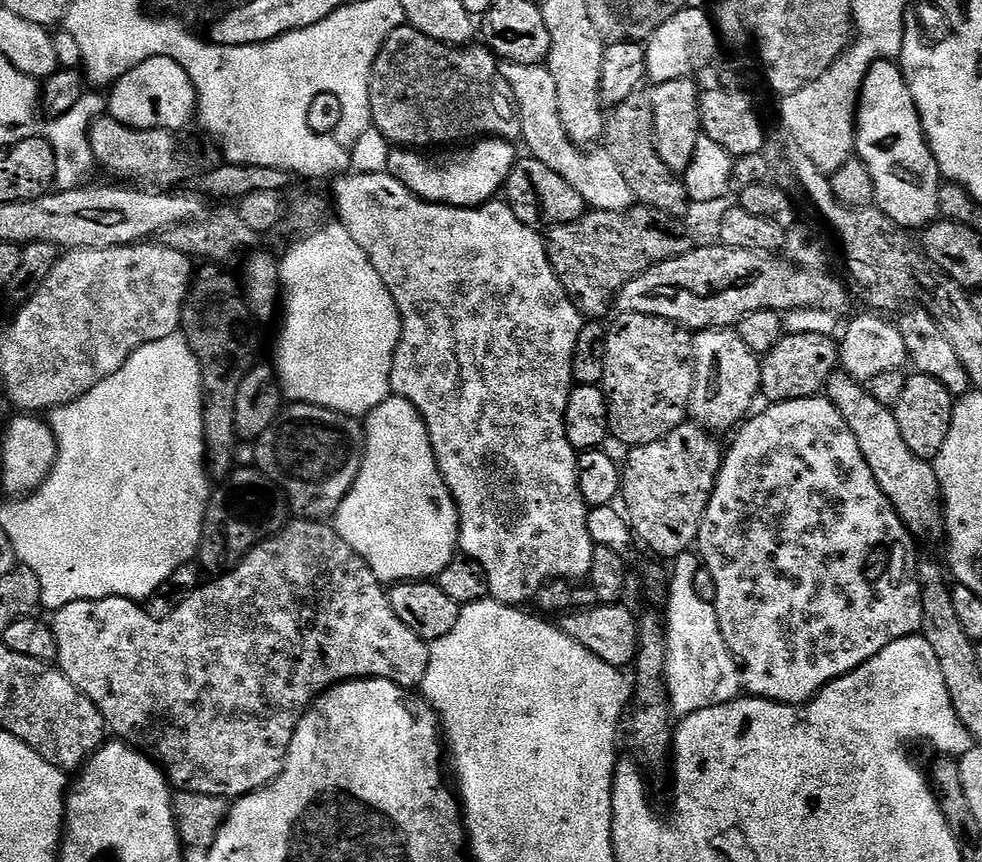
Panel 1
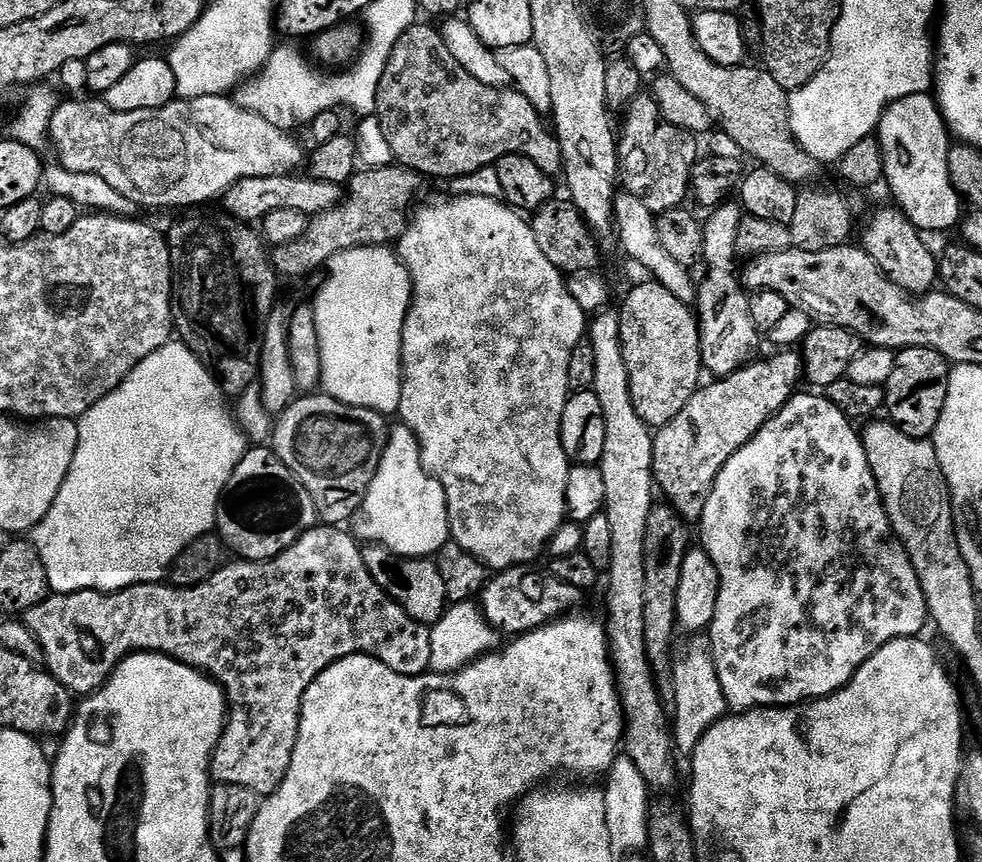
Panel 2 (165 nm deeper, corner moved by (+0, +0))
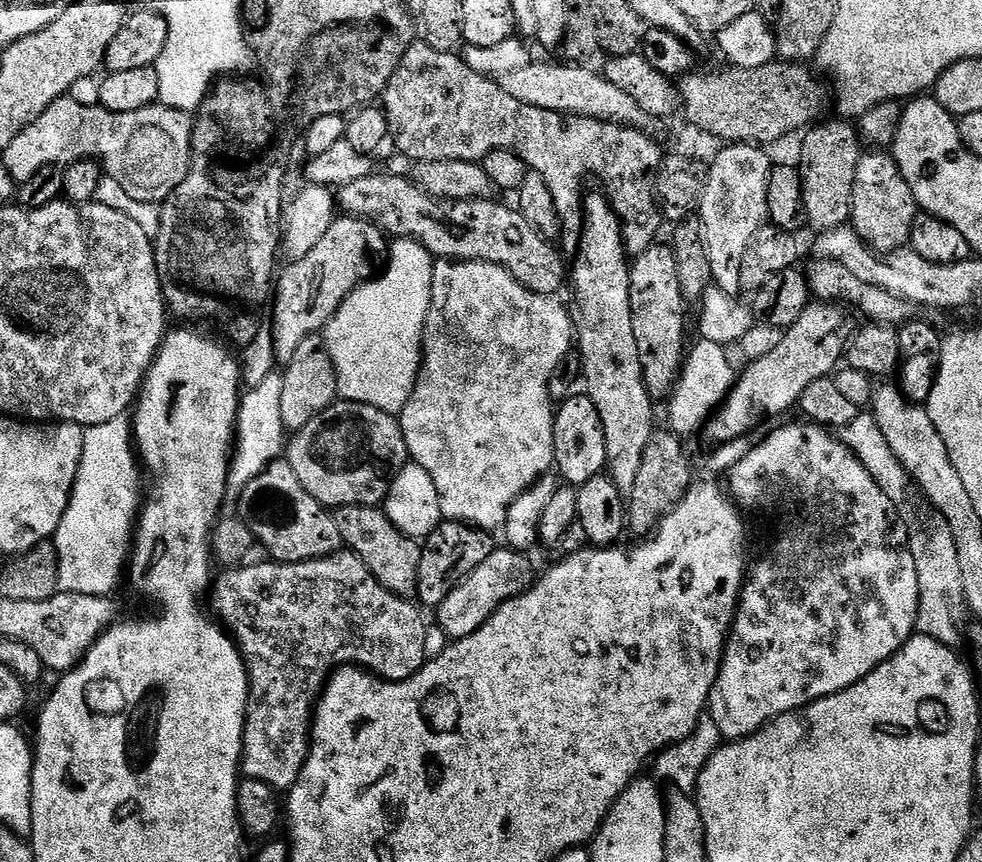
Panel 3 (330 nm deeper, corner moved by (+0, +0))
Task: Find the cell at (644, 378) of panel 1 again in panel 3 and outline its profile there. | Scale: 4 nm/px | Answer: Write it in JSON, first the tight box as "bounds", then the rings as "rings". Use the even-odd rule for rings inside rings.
{"bounds":[630,242,686,402],"rings":[[[656,242],[641,256],[635,257],[630,264],[630,310],[634,324],[634,342],[638,344],[638,354],[644,371],[644,385],[648,388],[649,396],[656,402],[660,402],[663,396],[663,400],[671,397],[685,361],[684,307],[686,301],[678,282],[676,249],[669,245],[667,248],[662,242]]]}

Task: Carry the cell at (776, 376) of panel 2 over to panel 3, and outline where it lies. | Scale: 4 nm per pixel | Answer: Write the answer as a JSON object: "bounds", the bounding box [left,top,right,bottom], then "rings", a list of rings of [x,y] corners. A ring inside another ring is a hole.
{"bounds":[706,302,854,442],"rings":[[[812,302],[784,333],[782,342],[770,354],[751,361],[748,369],[739,373],[736,383],[724,401],[708,417],[706,431],[714,442],[743,440],[767,416],[780,416],[795,409],[810,382],[831,377],[837,371],[836,363],[846,356],[848,341],[854,335],[852,320],[841,305],[835,302]]]}

